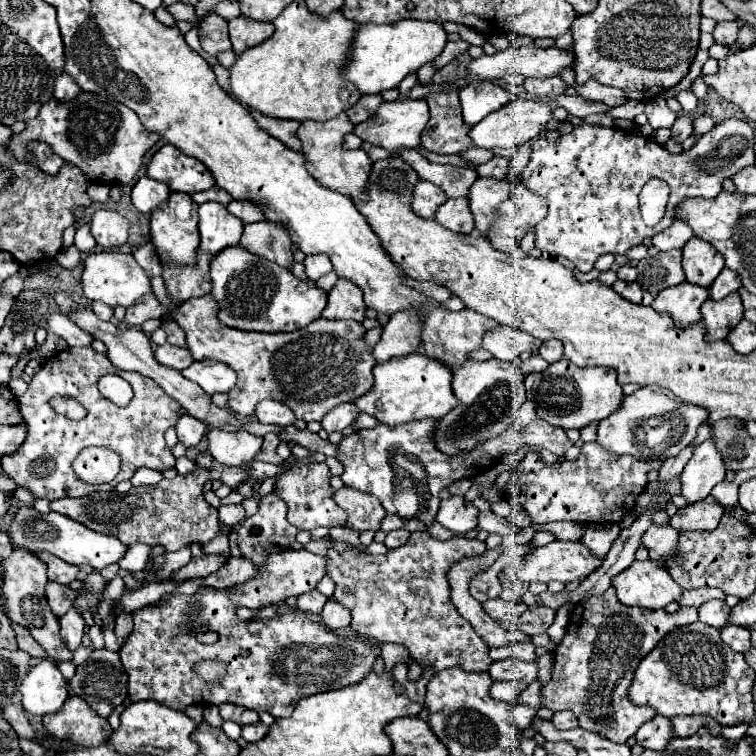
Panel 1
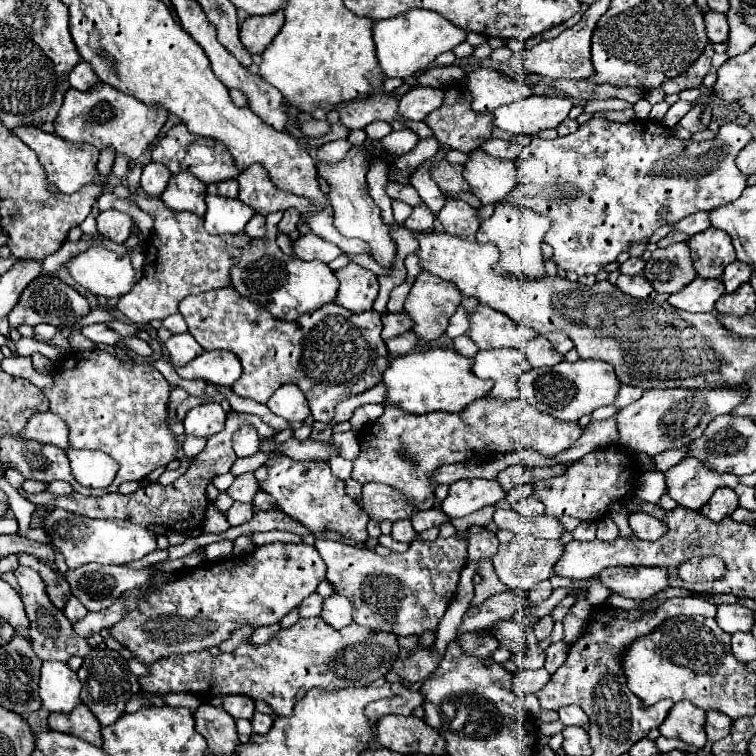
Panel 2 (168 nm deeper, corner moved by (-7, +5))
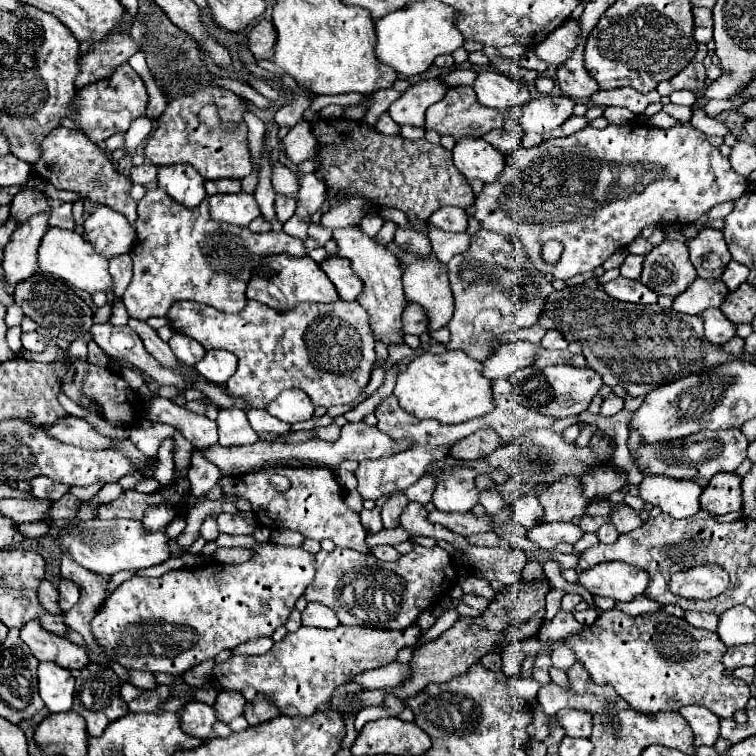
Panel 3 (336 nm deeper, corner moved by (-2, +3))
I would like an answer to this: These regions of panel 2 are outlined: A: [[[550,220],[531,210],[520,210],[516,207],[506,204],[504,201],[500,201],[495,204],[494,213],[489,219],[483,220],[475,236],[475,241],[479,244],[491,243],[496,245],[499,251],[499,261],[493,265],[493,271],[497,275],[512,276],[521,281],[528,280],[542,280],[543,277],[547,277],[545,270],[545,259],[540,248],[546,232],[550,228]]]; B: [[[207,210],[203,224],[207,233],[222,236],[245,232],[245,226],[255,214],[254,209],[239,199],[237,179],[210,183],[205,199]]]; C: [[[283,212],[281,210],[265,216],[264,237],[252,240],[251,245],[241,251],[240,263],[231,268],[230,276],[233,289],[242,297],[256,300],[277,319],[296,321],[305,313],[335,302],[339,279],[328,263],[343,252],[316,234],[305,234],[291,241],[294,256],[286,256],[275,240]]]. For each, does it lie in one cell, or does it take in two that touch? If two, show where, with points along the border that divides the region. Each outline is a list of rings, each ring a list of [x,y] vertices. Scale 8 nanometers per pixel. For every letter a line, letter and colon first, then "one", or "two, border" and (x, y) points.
A: one
B: two, border (207, 194), (219, 194), (238, 198)
C: two, border (294, 256), (304, 260), (321, 260), (327, 264)

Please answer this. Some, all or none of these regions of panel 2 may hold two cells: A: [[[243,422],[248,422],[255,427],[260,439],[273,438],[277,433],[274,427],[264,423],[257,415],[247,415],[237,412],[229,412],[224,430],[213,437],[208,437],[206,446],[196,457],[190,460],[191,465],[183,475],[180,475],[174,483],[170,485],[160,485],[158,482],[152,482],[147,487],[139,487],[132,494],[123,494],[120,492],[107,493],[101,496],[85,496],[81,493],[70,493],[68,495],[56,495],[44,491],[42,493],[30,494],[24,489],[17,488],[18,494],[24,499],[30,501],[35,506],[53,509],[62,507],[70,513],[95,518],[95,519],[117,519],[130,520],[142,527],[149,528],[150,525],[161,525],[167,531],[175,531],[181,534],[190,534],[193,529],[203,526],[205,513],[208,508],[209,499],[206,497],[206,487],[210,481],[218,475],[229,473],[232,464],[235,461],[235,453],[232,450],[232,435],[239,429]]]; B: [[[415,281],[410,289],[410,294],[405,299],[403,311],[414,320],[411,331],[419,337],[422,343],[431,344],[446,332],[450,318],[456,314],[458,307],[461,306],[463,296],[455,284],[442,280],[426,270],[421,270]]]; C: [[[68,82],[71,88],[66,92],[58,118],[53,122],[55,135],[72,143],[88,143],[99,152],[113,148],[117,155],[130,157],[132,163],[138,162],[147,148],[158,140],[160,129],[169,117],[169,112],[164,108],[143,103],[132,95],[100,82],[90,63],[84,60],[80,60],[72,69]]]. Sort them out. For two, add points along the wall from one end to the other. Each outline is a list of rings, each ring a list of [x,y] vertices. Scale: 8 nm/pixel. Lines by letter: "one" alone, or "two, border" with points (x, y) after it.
A: one
B: one
C: two, border (99, 82), (83, 91), (71, 88)

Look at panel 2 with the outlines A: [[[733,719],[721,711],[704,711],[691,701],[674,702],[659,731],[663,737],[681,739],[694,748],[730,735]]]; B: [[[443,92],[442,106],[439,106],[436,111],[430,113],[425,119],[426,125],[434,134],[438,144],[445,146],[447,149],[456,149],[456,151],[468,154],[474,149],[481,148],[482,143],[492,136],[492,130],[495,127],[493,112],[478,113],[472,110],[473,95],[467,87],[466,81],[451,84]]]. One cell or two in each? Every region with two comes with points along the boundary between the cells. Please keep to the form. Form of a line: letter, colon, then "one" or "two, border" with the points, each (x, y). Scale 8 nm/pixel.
A: two, border (706, 711), (704, 729), (708, 744)
B: one

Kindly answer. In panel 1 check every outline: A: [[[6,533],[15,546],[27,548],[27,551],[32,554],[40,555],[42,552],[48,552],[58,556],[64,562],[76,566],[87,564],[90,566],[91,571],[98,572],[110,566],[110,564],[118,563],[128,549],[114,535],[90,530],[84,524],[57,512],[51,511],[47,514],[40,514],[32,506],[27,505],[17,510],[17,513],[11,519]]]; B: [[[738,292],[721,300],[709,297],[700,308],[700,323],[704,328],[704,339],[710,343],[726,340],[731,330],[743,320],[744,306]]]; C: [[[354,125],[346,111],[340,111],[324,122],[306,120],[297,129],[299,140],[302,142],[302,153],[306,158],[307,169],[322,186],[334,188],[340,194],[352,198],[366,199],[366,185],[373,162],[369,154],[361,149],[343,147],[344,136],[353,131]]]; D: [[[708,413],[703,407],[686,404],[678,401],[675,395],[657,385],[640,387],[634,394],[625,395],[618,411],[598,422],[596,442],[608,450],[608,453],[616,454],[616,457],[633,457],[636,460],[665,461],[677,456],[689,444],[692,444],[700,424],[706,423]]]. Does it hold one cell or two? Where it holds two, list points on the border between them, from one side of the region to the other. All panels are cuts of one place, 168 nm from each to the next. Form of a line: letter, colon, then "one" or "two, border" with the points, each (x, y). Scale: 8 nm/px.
A: one
B: one
C: one
D: one

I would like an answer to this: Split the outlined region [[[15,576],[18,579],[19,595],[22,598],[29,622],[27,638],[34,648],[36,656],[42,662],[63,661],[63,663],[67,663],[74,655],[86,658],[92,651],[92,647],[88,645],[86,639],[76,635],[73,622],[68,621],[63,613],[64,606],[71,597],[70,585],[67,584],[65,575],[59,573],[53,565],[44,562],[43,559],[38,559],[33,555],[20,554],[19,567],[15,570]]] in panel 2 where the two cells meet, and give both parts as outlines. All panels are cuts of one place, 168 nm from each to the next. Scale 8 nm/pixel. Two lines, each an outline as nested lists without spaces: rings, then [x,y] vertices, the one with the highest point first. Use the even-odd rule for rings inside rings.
[[[20,554],[19,566],[34,569],[42,578],[47,597],[49,597],[54,608],[64,610],[68,598],[71,597],[70,585],[67,584],[65,575],[59,573],[53,565],[44,562],[43,559],[38,559],[28,554]]]
[[[19,566],[15,570],[15,576],[18,579],[19,595],[22,598],[26,618],[29,622],[27,638],[34,648],[36,656],[42,662],[63,661],[63,663],[67,663],[70,657],[74,657],[74,655],[86,658],[92,651],[92,647],[88,645],[86,639],[76,635],[73,622],[68,621],[63,610],[54,608],[49,597],[47,597],[46,588],[40,575],[31,567]]]

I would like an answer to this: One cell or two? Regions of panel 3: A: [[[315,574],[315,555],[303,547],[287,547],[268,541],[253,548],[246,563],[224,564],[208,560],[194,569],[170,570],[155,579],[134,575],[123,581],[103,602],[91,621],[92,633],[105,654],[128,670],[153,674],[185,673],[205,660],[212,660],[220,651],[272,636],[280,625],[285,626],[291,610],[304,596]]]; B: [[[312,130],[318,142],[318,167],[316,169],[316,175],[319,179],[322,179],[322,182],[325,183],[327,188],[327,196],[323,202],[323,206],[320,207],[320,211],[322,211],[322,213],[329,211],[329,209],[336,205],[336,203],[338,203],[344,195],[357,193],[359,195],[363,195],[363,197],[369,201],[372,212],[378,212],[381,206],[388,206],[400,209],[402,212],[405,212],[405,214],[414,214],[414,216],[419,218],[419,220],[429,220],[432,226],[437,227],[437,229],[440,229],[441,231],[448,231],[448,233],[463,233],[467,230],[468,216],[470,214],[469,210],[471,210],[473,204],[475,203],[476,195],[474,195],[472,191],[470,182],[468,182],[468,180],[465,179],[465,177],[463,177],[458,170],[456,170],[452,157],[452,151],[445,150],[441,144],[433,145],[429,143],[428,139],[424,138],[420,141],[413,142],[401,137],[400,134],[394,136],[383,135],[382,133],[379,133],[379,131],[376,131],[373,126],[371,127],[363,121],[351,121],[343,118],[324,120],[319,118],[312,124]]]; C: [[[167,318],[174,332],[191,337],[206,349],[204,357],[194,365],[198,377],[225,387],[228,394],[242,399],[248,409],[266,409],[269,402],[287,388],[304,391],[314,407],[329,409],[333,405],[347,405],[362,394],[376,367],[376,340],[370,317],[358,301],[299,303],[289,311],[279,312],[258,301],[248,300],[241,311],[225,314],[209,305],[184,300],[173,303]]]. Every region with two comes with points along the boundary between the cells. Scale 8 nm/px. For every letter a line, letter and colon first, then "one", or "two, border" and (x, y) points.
A: one
B: two, border (468, 210), (461, 206), (441, 206), (429, 219)
C: two, border (206, 350), (224, 349), (236, 356), (237, 364), (234, 373), (226, 381), (225, 386)

